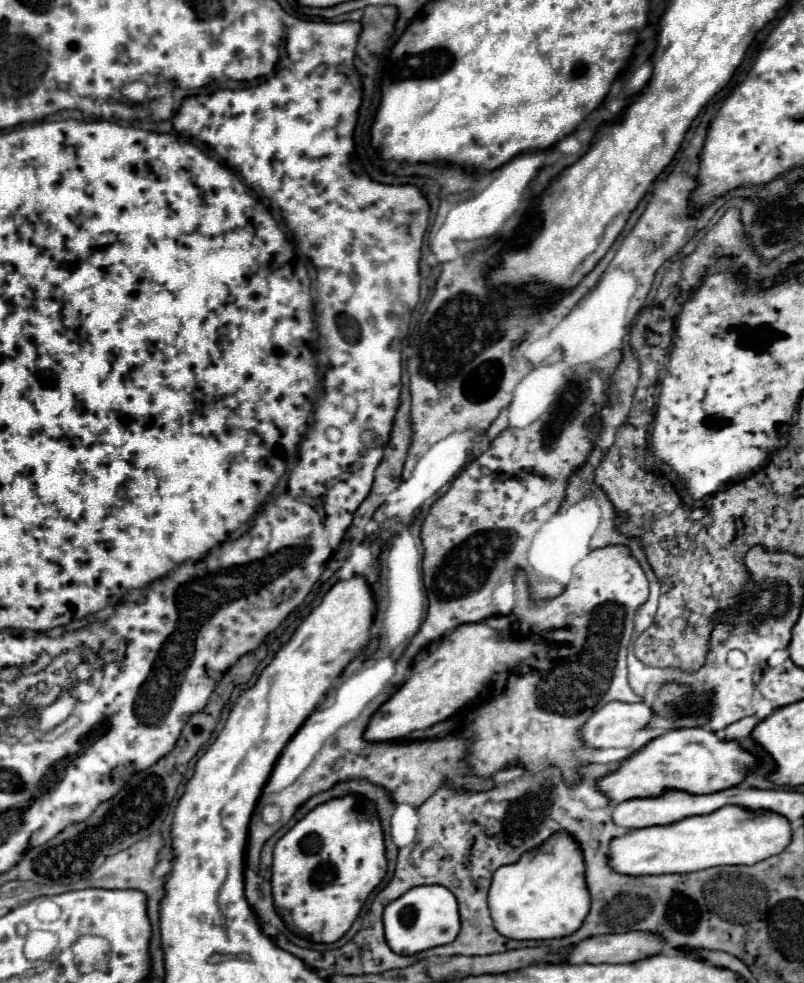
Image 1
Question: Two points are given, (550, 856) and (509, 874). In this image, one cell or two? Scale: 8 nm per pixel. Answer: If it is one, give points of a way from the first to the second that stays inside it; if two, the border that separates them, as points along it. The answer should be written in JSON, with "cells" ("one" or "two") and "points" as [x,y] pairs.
{"cells":"one","points":[[529,870]]}

